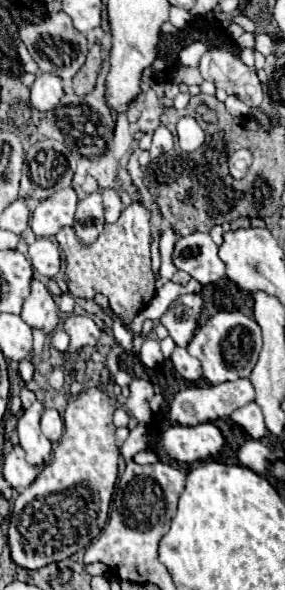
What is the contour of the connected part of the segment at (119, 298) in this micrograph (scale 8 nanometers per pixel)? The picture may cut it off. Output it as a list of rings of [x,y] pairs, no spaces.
[[[135,201],[125,207],[119,221],[113,225],[107,223],[99,239],[89,247],[81,247],[81,243],[77,243],[71,227],[63,227],[55,237],[65,253],[67,287],[73,297],[91,301],[97,293],[105,295],[111,311],[125,325],[129,325],[133,317],[149,305],[155,295],[155,279],[151,273],[151,225],[149,209],[141,203]]]

